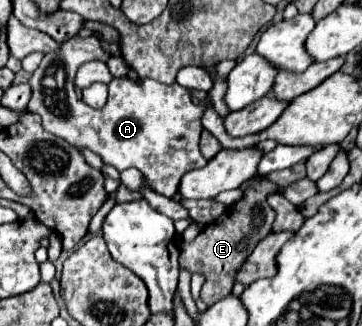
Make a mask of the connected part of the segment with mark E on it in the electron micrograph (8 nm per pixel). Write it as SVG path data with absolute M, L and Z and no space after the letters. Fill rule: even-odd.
M260 175L254 177L238 203L230 205L214 223L208 223L194 241L180 243L180 269L188 269L190 273L204 275L200 299L206 305L214 305L218 299L231 293L236 283L234 275L238 273L238 267L248 259L256 243L262 241L272 231L272 223L276 215L274 209L266 203L266 195L274 191L278 191L278 185L274 185L266 177Z

